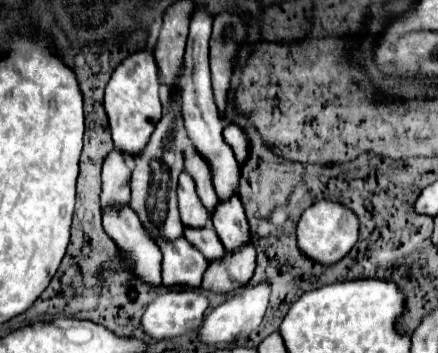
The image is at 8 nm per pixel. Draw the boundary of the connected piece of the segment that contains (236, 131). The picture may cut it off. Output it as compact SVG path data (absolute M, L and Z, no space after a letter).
M236 122L228 124L224 128L224 142L234 150L234 156L236 156L236 162L238 166L242 168L250 156L250 142L248 142L248 136L244 132L242 126L238 126Z

